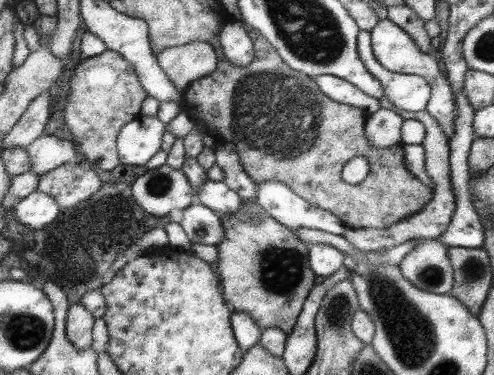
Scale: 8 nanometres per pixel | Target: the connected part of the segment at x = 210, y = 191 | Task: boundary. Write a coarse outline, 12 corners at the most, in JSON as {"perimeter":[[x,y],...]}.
{"perimeter":[[204,179],[198,201],[216,215],[235,212],[242,199],[223,181]]}

